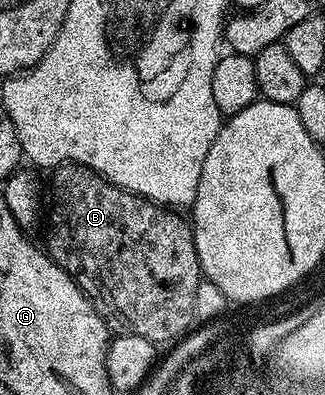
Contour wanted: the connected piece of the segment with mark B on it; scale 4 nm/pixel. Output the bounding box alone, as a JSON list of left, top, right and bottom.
[44,163,203,345]

